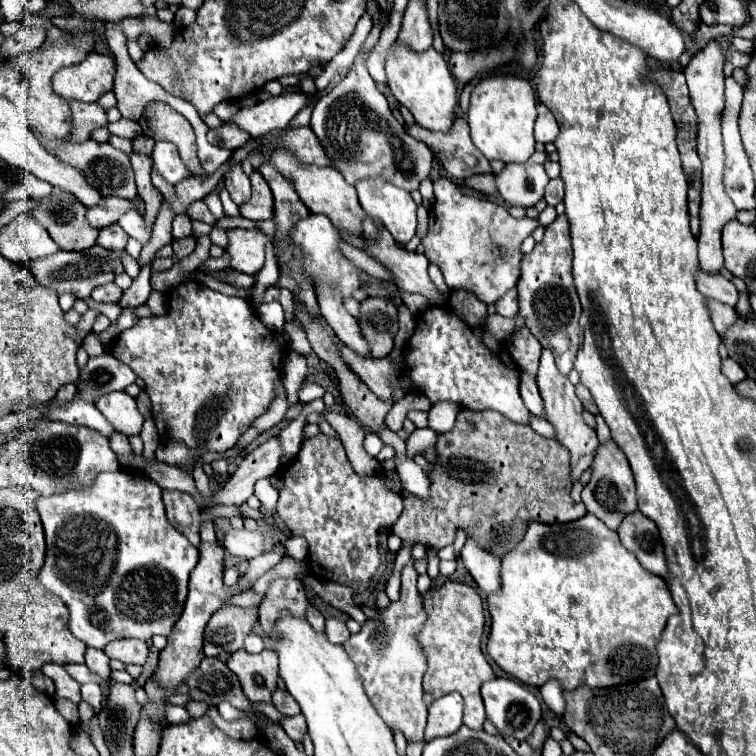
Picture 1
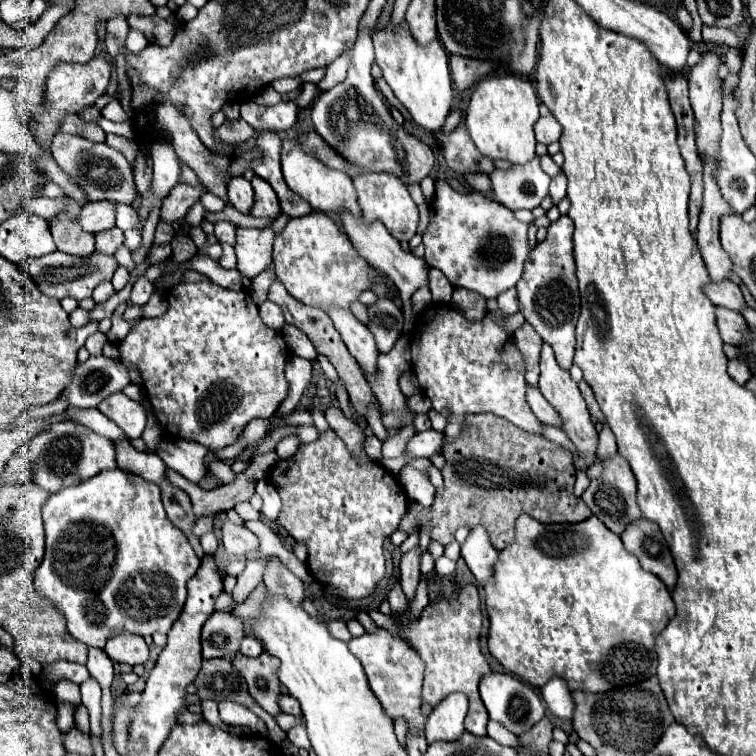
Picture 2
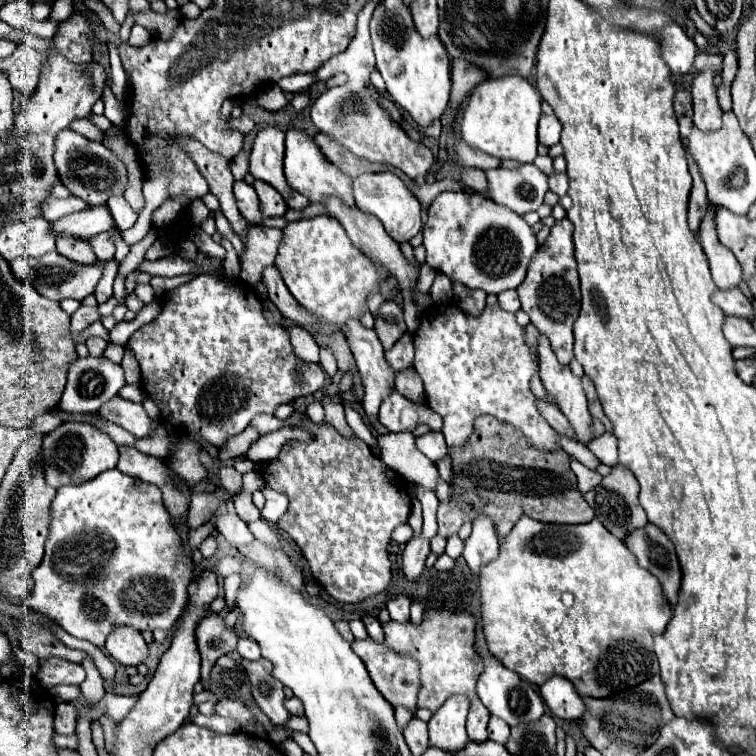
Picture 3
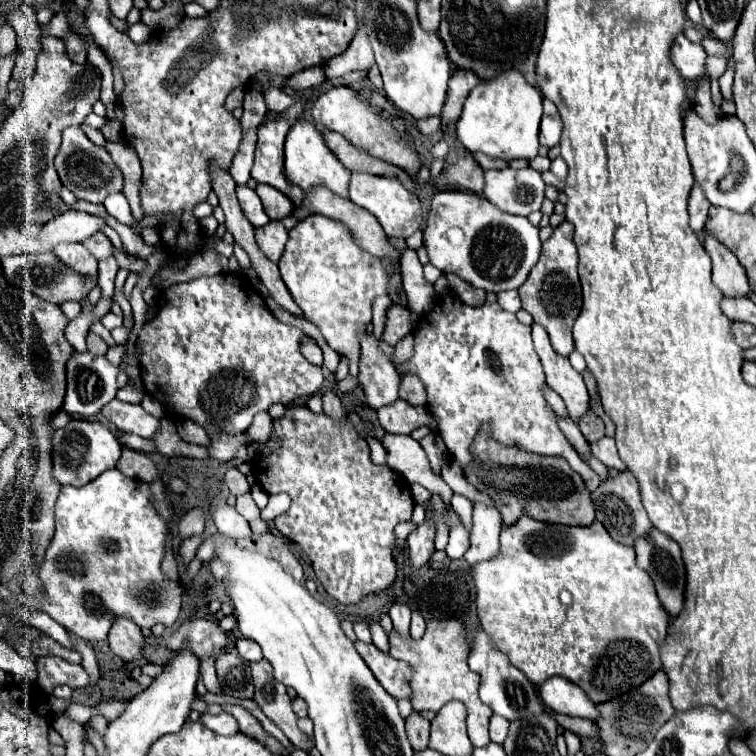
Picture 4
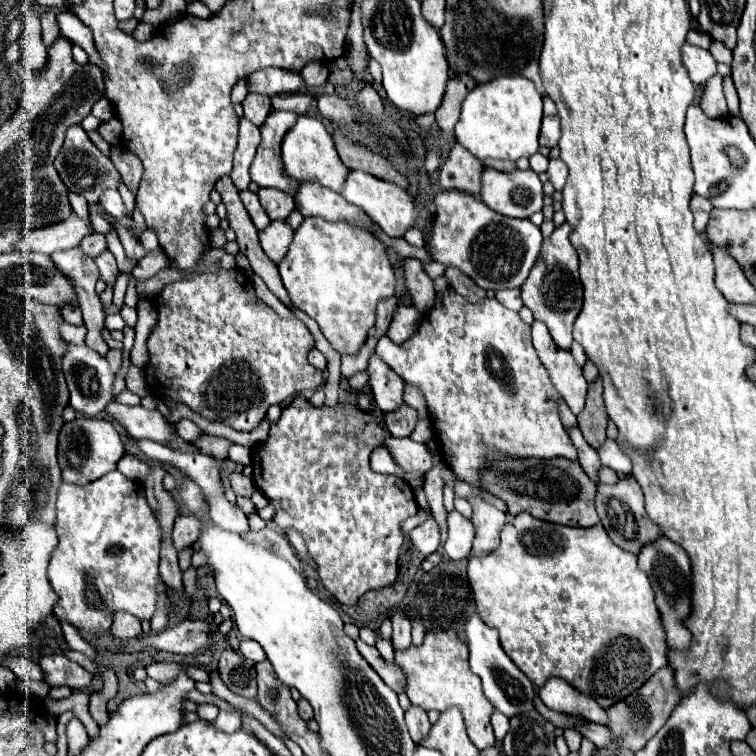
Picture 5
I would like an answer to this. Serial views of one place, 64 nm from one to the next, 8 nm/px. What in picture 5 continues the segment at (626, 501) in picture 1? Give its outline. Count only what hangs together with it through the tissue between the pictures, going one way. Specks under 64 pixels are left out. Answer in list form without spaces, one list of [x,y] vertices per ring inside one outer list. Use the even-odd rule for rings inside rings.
[[[632,476],[620,480],[616,486],[600,484],[598,486],[598,494],[596,494],[596,510],[598,510],[598,516],[602,520],[602,526],[608,532],[610,540],[616,546],[620,546],[622,550],[626,550],[626,552],[640,554],[640,550],[646,544],[652,544],[654,540],[658,540],[658,538],[664,536],[662,528],[648,518],[648,514],[644,510],[642,488],[638,486],[638,482]]]

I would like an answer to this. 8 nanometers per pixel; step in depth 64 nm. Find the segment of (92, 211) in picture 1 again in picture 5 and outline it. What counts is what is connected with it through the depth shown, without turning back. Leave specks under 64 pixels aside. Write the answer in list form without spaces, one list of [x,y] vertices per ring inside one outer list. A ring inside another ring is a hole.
[[[72,214],[68,220],[60,224],[24,232],[14,250],[16,252],[40,252],[40,254],[50,256],[58,250],[70,250],[78,246],[78,242],[86,234],[90,234],[90,224],[80,220],[76,214]]]

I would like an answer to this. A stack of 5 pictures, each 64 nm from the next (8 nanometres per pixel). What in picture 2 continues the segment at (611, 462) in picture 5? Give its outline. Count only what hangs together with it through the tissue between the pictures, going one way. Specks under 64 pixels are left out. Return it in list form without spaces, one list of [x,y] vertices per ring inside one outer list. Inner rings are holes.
[[[608,426],[602,428],[600,432],[600,438],[598,438],[598,450],[596,450],[596,456],[600,460],[606,460],[610,458],[612,454],[616,454],[616,438],[612,434],[612,430]]]

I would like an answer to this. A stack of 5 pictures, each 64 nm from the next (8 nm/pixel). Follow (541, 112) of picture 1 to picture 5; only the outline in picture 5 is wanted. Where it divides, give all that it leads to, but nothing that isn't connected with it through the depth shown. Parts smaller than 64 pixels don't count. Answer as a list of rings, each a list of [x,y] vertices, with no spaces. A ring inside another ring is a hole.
[[[546,96],[544,98],[544,118],[542,118],[542,130],[540,130],[540,146],[554,148],[560,140],[560,118],[556,112],[554,102]]]

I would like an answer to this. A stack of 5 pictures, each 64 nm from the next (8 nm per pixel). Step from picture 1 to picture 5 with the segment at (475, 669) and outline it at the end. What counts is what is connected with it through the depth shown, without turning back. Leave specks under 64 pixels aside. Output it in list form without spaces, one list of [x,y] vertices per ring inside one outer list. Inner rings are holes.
[[[428,632],[422,646],[412,646],[408,652],[396,652],[396,664],[406,674],[406,694],[414,706],[440,712],[456,706],[460,708],[468,736],[478,750],[496,744],[494,730],[490,726],[490,714],[494,712],[494,706],[484,698],[480,678],[470,672],[468,648],[458,640],[456,632]]]

